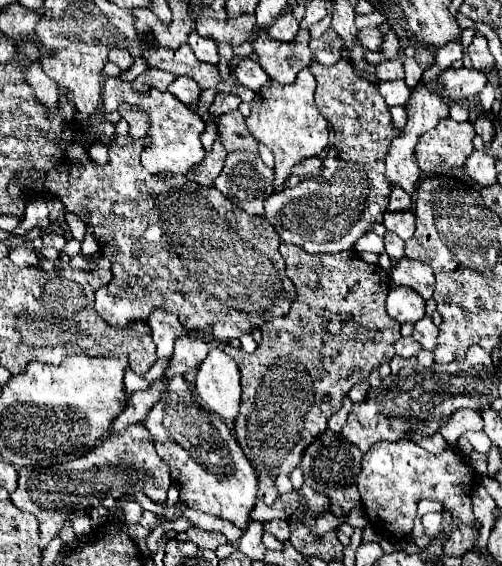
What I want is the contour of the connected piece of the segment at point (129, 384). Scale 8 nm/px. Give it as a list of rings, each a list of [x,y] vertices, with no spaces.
[[[128,370],[124,376],[124,384],[127,392],[135,392],[135,390],[145,390],[149,388],[149,382],[143,376],[137,376],[135,372]]]

